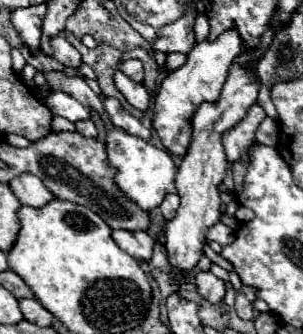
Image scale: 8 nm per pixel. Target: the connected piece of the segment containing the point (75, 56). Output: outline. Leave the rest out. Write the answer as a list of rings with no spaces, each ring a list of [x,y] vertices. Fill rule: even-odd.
[[[51,37],[51,47],[53,47],[53,57],[65,67],[77,69],[81,65],[79,51],[65,37]]]

